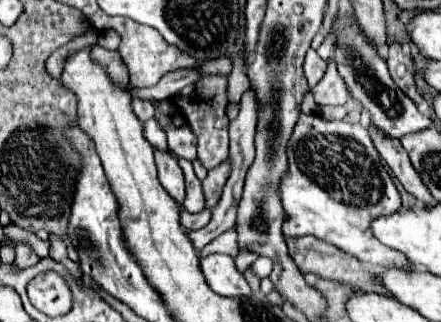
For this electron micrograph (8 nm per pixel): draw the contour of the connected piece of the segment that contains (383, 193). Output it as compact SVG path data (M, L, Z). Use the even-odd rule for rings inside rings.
M300 112L294 132L286 146L288 170L280 180L280 200L286 212L282 224L284 236L312 234L334 244L346 254L378 268L408 268L406 256L384 246L370 230L370 220L402 208L400 194L386 172L368 130L346 120L324 120L318 112ZM332 182L332 196L318 184ZM334 198L348 198L348 204Z

